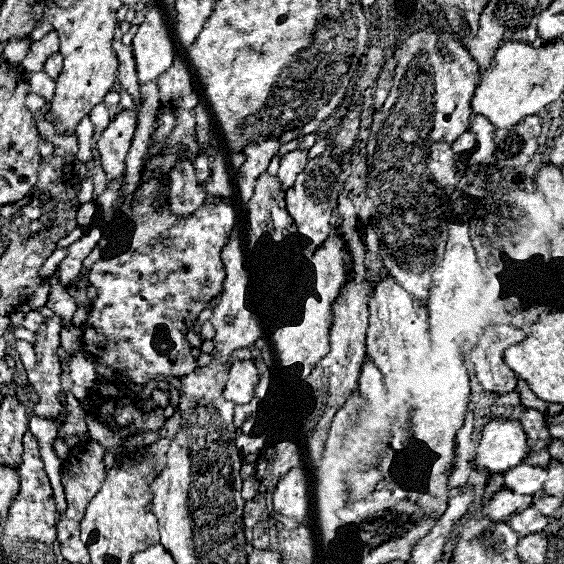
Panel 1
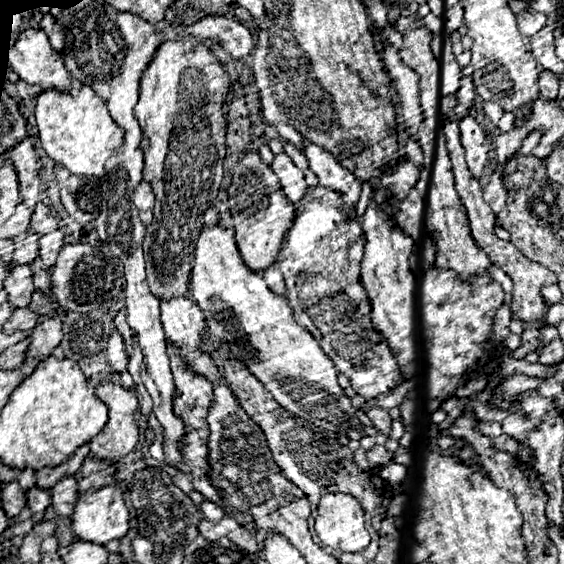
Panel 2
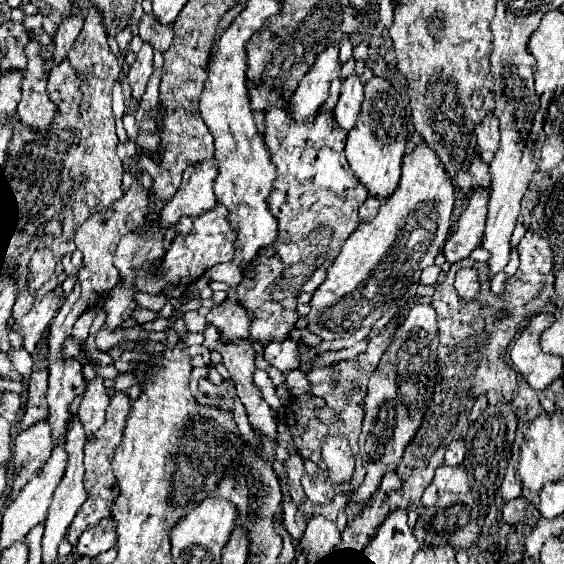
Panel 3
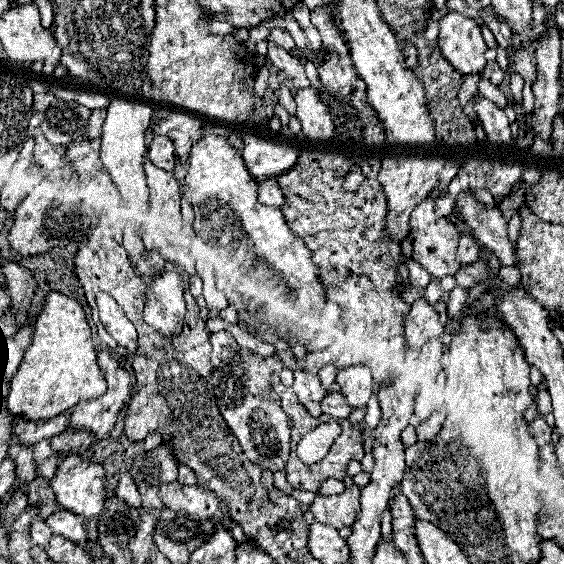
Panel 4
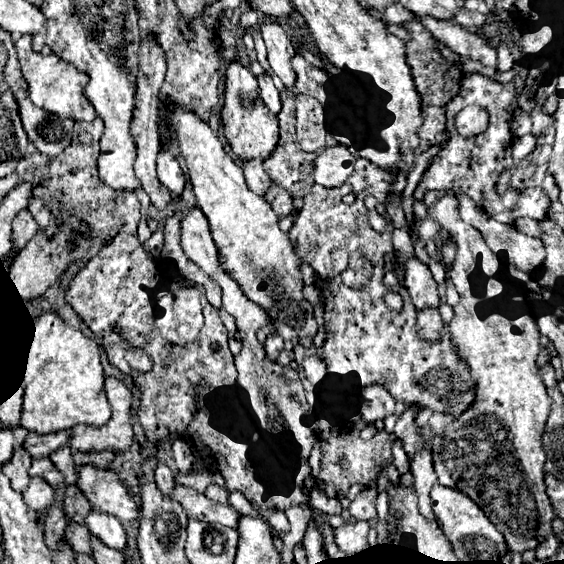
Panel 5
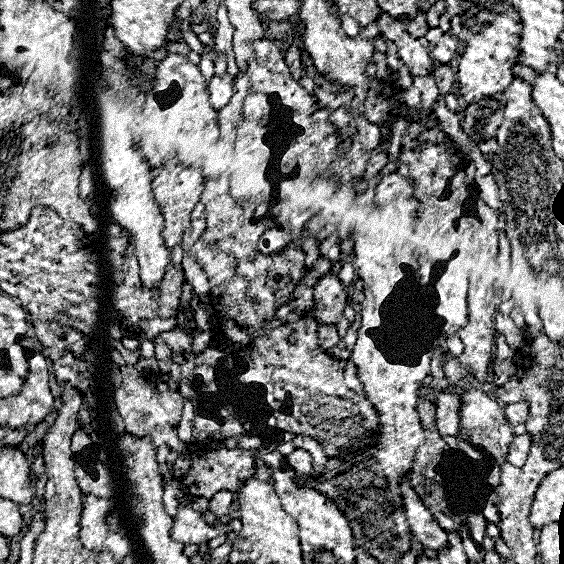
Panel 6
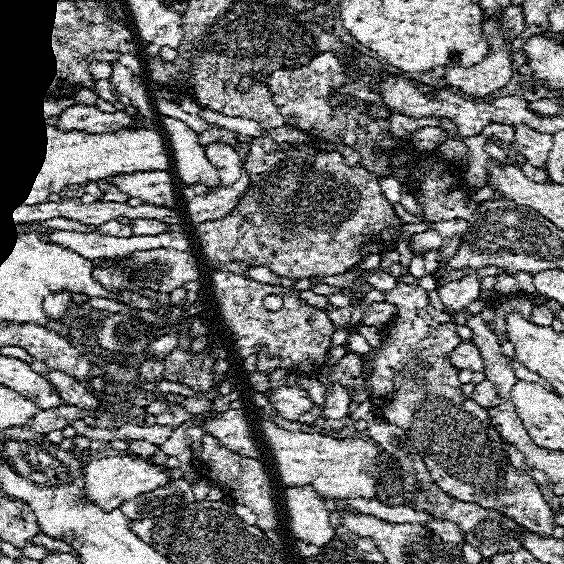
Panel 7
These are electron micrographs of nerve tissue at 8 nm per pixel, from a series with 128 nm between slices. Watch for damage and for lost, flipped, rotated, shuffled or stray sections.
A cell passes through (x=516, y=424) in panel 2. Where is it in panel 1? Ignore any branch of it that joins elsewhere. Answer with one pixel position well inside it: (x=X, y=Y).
(x=45, y=379)

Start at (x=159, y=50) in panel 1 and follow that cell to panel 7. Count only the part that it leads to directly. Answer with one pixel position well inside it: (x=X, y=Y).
(x=16, y=372)

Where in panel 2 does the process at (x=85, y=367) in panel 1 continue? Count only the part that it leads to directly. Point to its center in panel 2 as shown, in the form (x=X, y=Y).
(x=535, y=407)

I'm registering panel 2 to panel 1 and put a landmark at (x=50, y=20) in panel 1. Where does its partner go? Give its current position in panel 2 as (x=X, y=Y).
(x=550, y=34)

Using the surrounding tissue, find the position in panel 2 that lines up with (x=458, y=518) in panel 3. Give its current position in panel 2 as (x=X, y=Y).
(x=205, y=562)

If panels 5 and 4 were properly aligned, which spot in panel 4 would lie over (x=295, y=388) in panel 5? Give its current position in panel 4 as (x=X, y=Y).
(x=274, y=380)

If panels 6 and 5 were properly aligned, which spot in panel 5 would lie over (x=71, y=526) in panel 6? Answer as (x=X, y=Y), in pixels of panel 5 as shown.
(x=168, y=543)

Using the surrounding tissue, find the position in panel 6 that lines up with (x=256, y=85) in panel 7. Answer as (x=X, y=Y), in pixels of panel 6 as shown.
(x=51, y=184)

